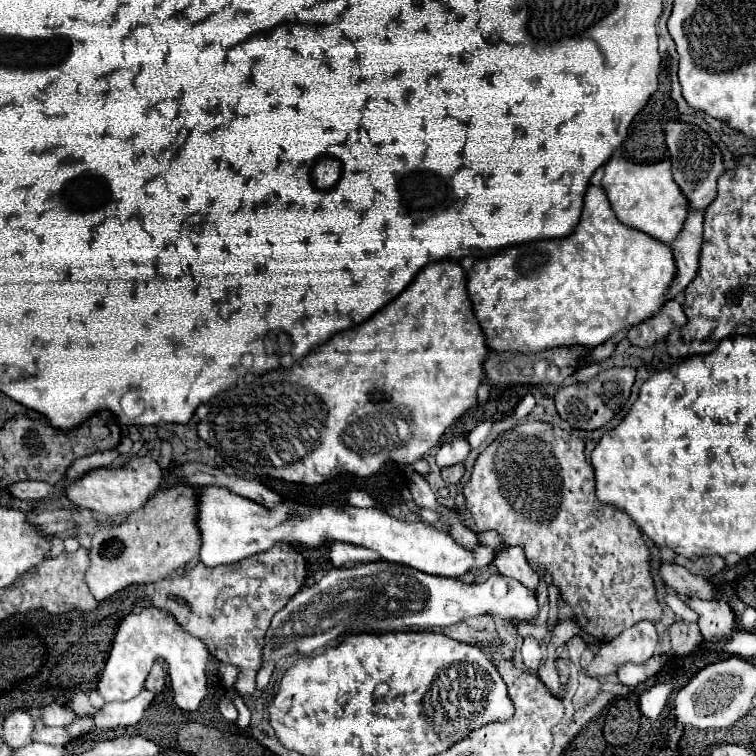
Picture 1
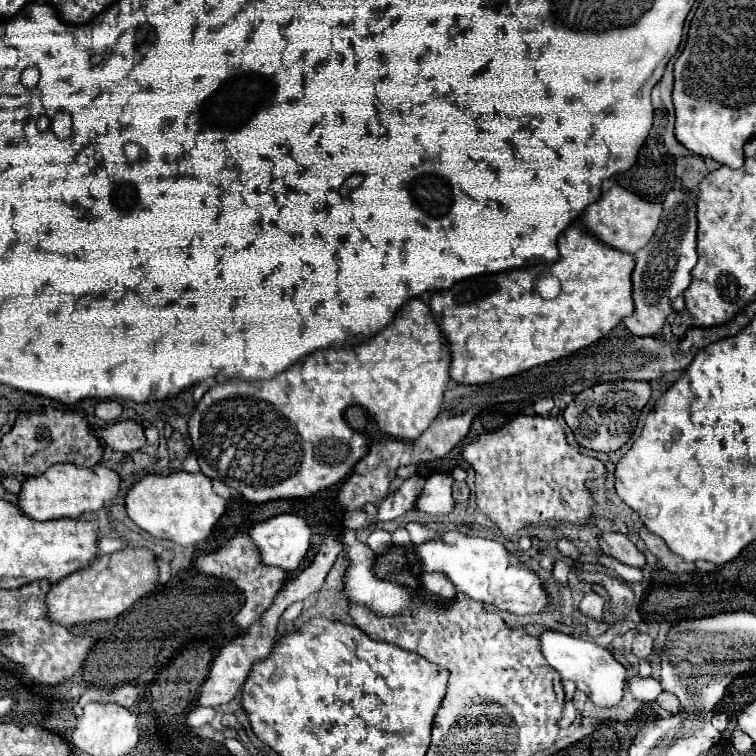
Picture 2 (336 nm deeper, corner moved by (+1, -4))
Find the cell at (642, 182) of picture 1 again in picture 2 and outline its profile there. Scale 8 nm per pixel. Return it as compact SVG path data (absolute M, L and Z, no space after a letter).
M614 185L608 193L604 193L598 201L594 201L586 209L584 225L604 245L610 245L610 247L614 247L618 251L634 255L654 235L654 231L656 231L656 227L660 223L660 215L662 215L662 203L642 199L636 193L630 193L628 189Z

